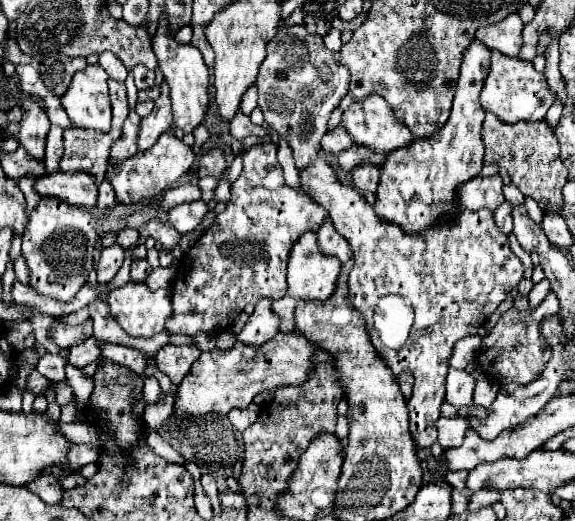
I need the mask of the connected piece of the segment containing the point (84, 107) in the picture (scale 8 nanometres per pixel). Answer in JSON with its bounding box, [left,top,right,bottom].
[61,63,111,131]

